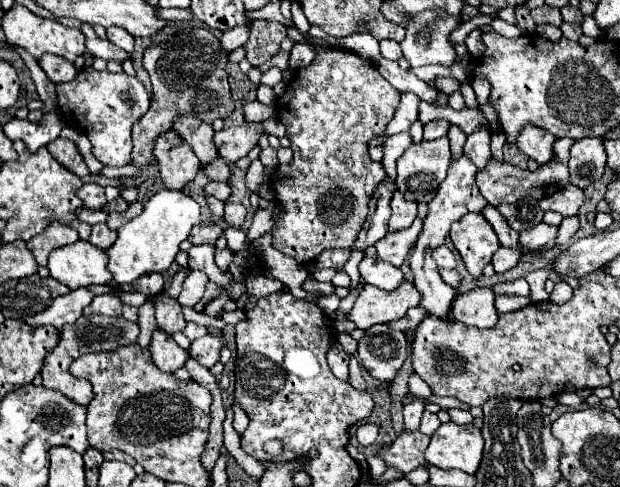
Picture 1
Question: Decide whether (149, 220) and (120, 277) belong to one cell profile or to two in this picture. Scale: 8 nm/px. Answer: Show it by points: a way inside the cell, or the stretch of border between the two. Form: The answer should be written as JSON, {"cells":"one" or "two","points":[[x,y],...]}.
{"cells":"one","points":[[132,247]]}

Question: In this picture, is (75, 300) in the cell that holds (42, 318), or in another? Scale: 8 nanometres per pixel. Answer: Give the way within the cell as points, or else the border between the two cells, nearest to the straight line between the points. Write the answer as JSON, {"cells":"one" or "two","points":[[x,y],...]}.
{"cells":"one","points":[[58,310]]}

